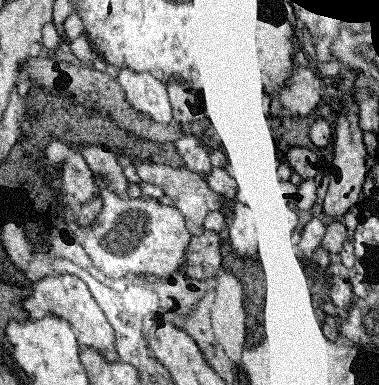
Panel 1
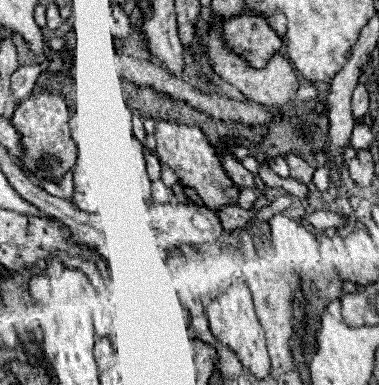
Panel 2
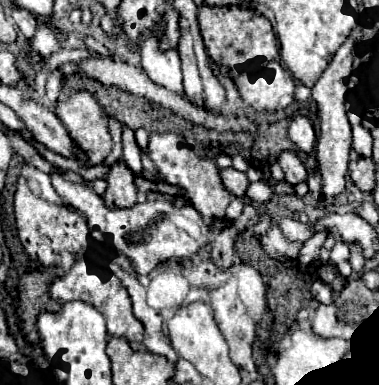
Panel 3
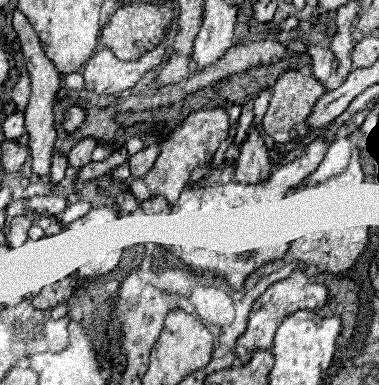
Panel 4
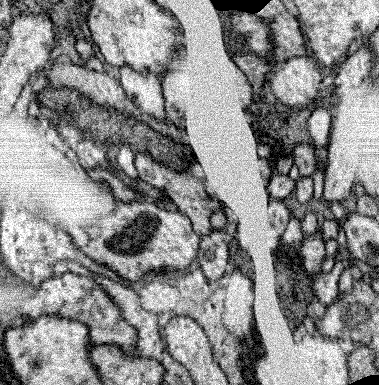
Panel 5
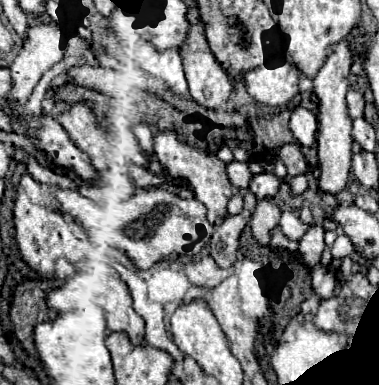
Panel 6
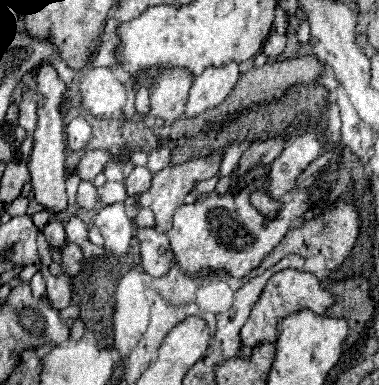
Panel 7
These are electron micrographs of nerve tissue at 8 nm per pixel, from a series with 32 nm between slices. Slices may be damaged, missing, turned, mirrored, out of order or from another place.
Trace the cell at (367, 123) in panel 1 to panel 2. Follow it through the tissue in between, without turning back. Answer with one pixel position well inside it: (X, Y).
(360, 101)

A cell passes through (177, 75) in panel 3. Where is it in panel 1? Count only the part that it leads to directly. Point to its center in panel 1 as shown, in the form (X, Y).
(142, 92)

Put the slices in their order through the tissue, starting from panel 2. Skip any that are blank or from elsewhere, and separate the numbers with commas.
2, 4, 3, 6, 5, 7, 1

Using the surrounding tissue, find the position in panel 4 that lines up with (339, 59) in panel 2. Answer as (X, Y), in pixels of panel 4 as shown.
(49, 50)

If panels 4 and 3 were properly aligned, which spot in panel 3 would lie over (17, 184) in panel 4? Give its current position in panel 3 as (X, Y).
(358, 201)

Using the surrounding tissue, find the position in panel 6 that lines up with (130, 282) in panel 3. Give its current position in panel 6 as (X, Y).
(132, 275)

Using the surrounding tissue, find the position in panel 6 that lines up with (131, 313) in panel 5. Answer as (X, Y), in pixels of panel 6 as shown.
(138, 304)

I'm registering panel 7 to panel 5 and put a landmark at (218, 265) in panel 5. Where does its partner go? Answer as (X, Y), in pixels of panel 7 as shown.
(151, 262)

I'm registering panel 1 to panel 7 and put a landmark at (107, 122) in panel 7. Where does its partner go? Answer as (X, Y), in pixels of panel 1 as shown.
(293, 120)

